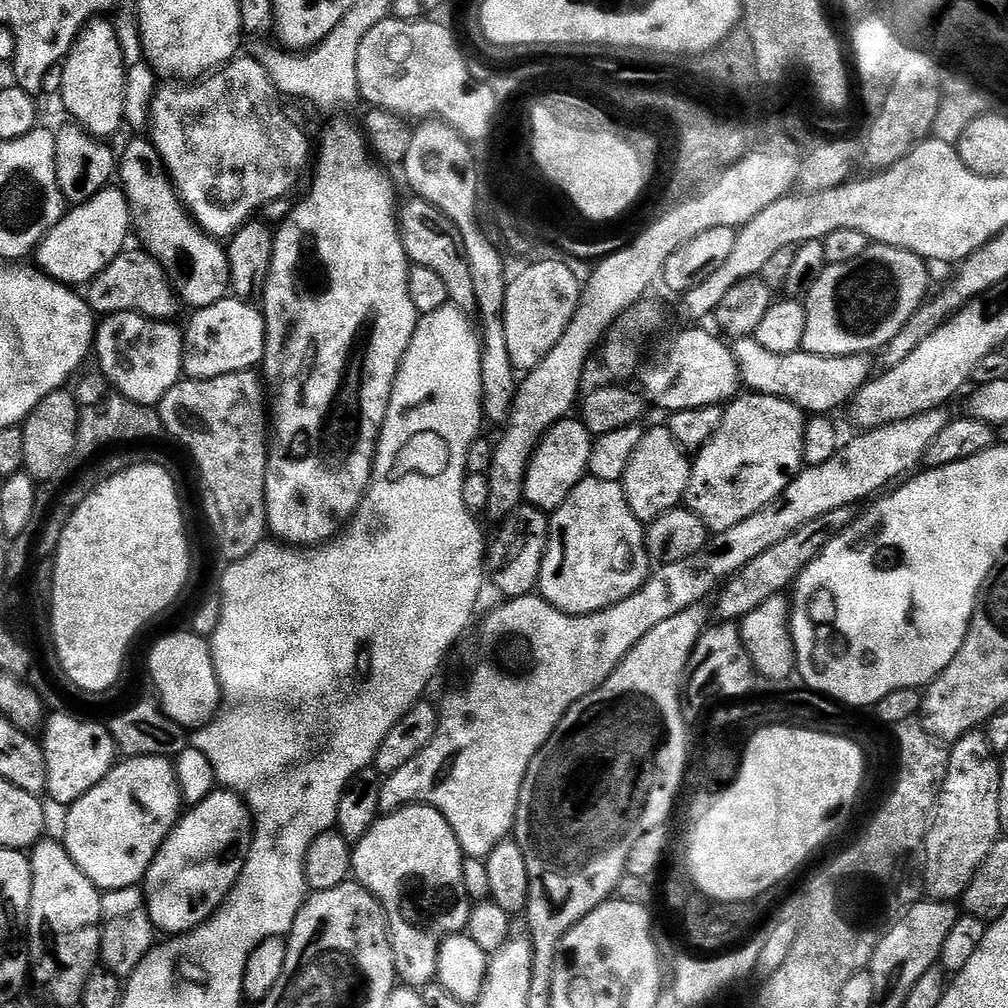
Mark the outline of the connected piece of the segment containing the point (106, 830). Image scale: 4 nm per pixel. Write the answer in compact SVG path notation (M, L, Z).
M133 756L125 759L117 763L110 774L106 774L106 778L102 778L102 782L90 790L90 794L71 804L67 812L62 843L70 858L74 858L78 870L82 870L82 874L86 874L86 878L90 878L90 882L94 882L94 886L105 893L135 888L143 881L160 847L172 835L172 829L182 815L180 787L173 761L162 756Z

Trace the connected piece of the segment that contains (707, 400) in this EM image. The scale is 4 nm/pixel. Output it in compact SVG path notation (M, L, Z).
M700 326L692 327L696 328L682 333L673 342L664 364L658 365L644 380L643 391L647 399L651 403L653 400L658 407L665 408L665 413L668 414L711 404L723 405L731 401L742 388L740 370L732 356L731 347L727 343L724 345L725 341L719 335L711 336L710 333L703 332Z

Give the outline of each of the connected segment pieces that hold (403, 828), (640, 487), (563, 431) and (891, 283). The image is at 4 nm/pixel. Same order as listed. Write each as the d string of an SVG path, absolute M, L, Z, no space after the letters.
M409 804L397 812L381 815L366 838L355 841L352 849L352 876L384 908L397 977L407 987L417 990L437 979L440 947L448 938L463 933L474 904L466 894L464 849L461 848L450 822L428 804Z
M667 426L649 427L642 442L638 442L638 450L634 450L634 458L630 458L630 466L626 466L622 481L630 510L642 522L651 522L670 509L681 507L691 473L689 453L676 441L674 434L670 434Z
M565 418L559 420L540 439L540 445L528 464L526 478L524 479L524 500L531 507L539 508L541 512L549 514L557 512L570 498L574 486L578 486L589 475L588 463L592 450L593 435L584 425L583 419Z
M869 243L866 254L854 262L829 264L817 280L808 288L802 303L806 310L806 334L803 351L819 356L862 356L887 349L894 339L914 318L920 305L925 303L928 292L929 265L910 250L895 248L889 244Z

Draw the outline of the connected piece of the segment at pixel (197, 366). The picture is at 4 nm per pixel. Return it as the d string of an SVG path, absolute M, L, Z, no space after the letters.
M225 298L195 309L184 334L184 376L189 380L209 380L222 374L250 372L264 363L266 326L264 313L245 300Z

